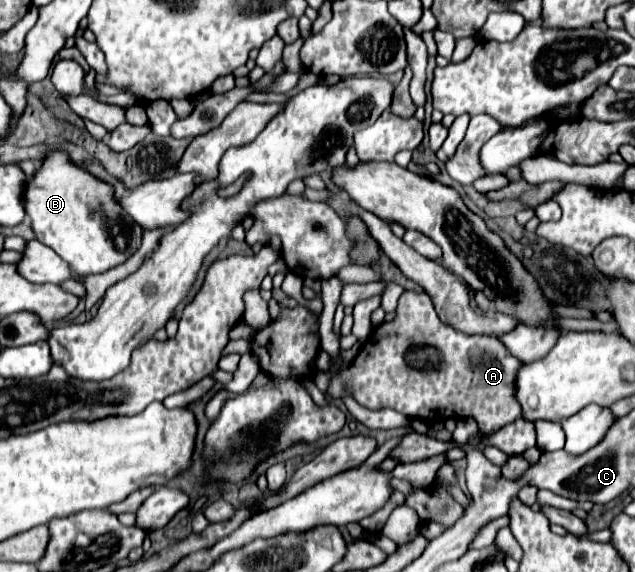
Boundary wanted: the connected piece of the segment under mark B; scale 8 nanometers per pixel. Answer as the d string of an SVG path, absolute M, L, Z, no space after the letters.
M63 150L49 152L45 160L41 162L41 166L37 168L37 172L25 182L23 208L25 208L25 214L31 218L35 238L43 242L45 246L53 248L69 264L69 268L73 270L73 276L99 274L99 270L109 270L117 264L123 264L141 246L143 228L139 228L139 224L127 218L127 212L121 212L119 202L115 198L115 188L99 180L97 176L89 174L85 168L77 166L69 158L69 154Z

